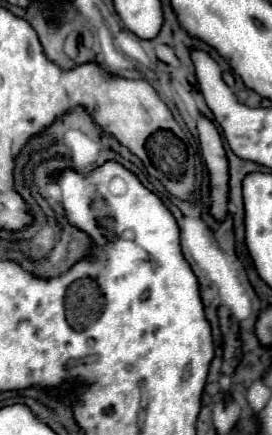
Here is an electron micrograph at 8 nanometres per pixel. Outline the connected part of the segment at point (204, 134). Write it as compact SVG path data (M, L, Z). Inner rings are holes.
M199 115L197 119L197 131L199 131L199 143L201 153L205 159L205 165L211 175L211 215L215 219L223 219L227 213L227 157L221 143L221 135L215 129L213 121Z

